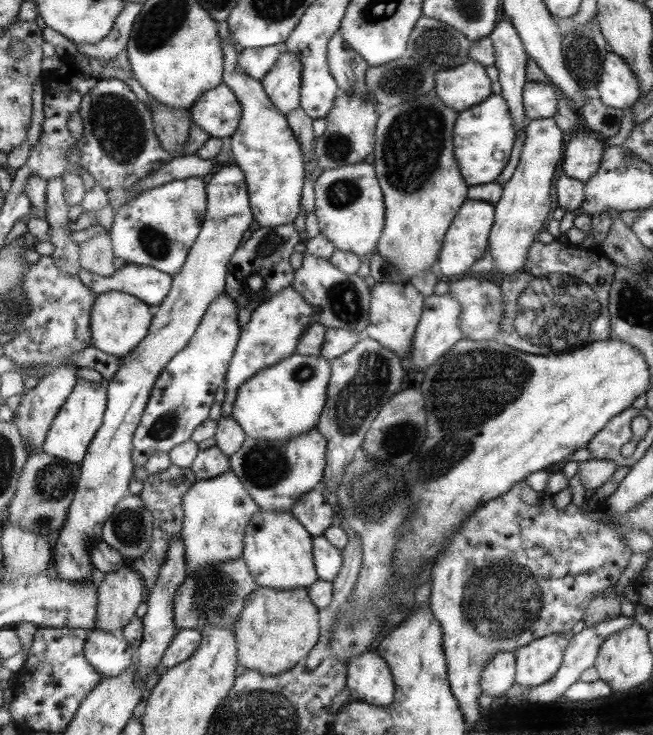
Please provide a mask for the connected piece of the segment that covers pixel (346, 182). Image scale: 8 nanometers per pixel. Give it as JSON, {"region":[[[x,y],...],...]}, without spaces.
{"region":[[[372,162],[342,165],[334,170],[324,170],[315,181],[315,209],[320,234],[324,235],[334,249],[368,256],[379,245],[386,218],[383,187],[380,185]]]}

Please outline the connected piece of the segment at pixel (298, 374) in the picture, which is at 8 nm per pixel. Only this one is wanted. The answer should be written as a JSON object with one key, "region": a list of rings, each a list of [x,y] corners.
{"region":[[[291,354],[240,387],[231,417],[250,438],[282,441],[310,432],[319,425],[327,406],[331,373],[331,362],[322,355]]]}

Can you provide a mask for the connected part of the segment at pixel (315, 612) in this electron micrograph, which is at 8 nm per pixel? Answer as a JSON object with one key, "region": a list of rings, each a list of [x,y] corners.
{"region":[[[259,587],[247,598],[246,607],[233,628],[235,637],[240,638],[240,666],[258,670],[260,674],[282,674],[294,668],[319,644],[322,631],[319,627],[321,612],[311,601],[308,589],[276,590]]]}

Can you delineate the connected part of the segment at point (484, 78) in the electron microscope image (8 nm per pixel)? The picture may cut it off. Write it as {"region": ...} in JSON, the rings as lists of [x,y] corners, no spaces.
{"region":[[[475,60],[435,73],[438,97],[458,112],[486,101],[493,94],[491,83],[486,66]]]}

